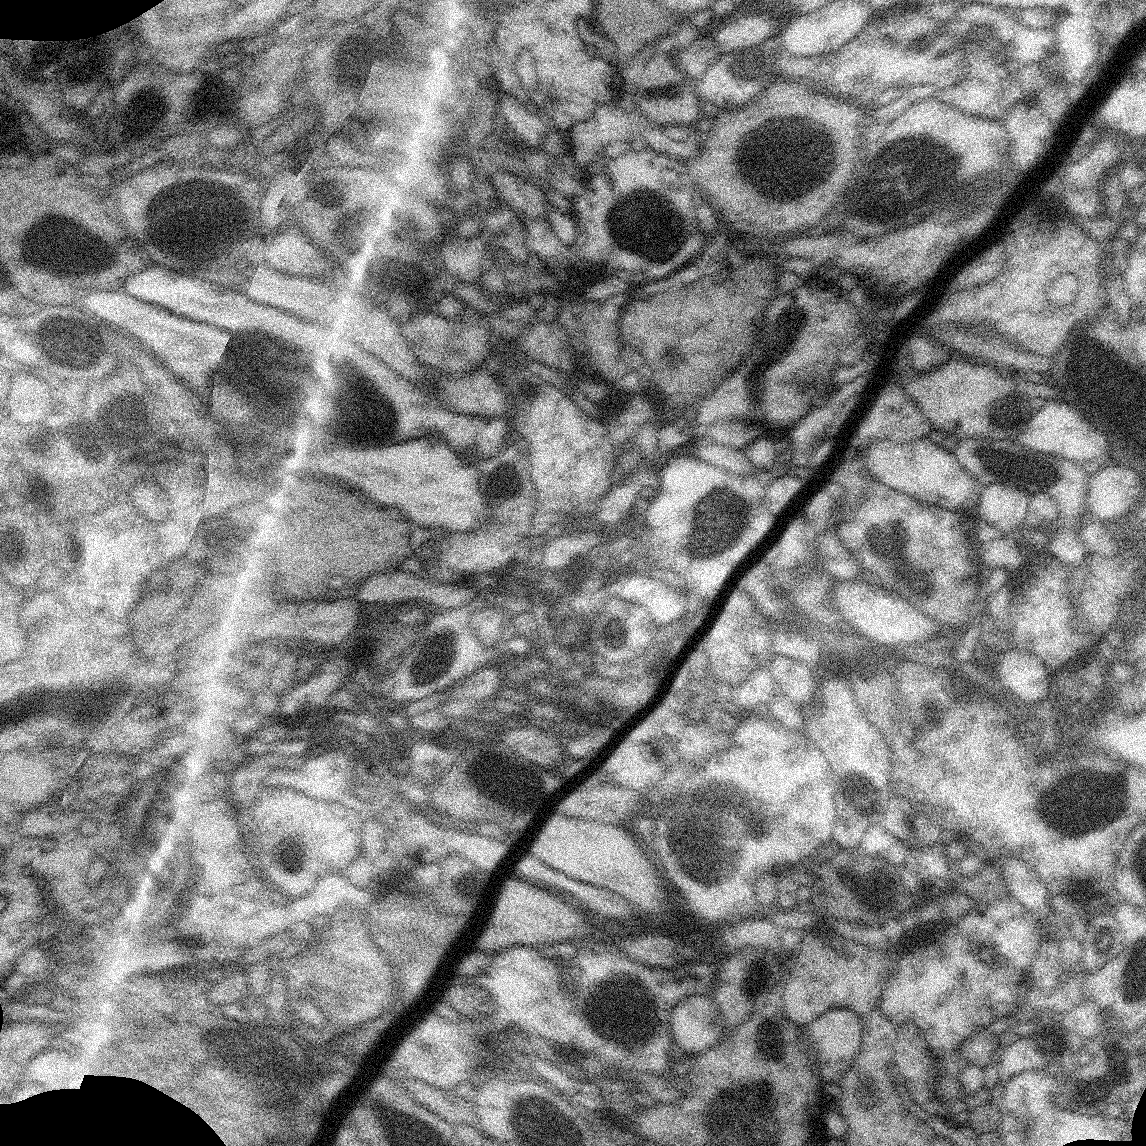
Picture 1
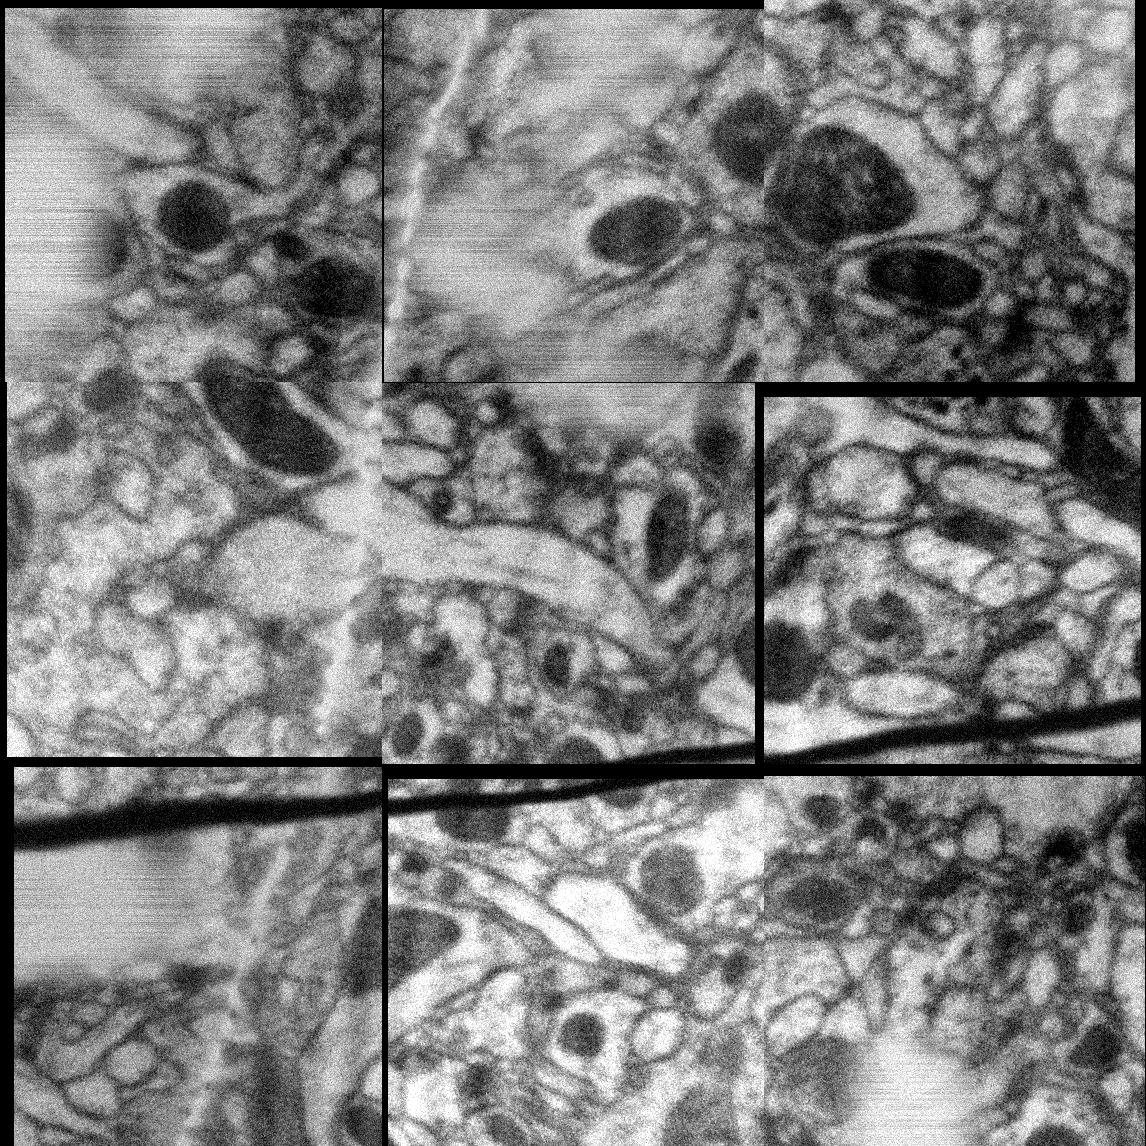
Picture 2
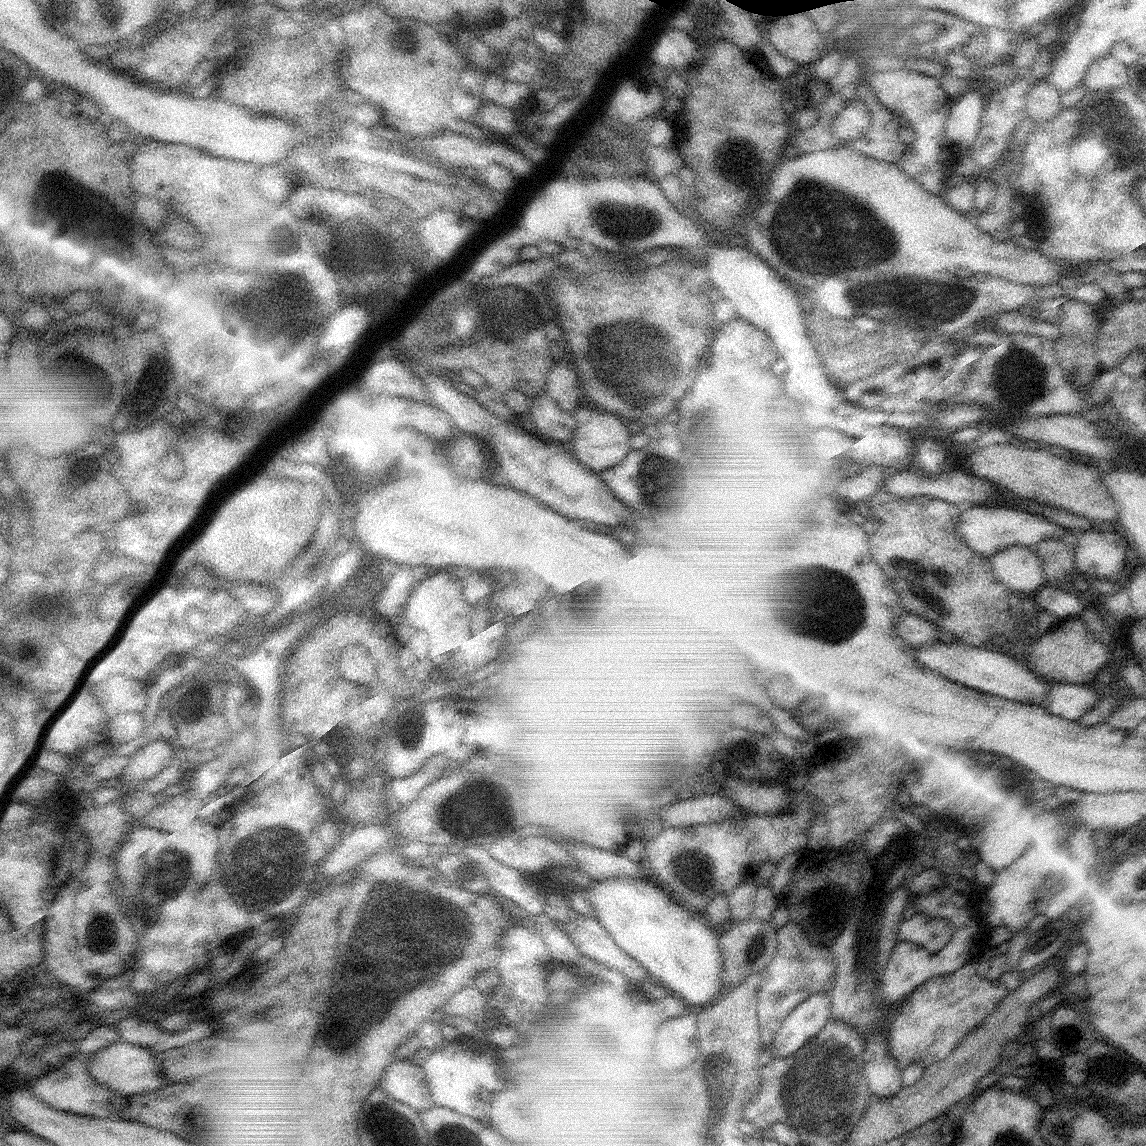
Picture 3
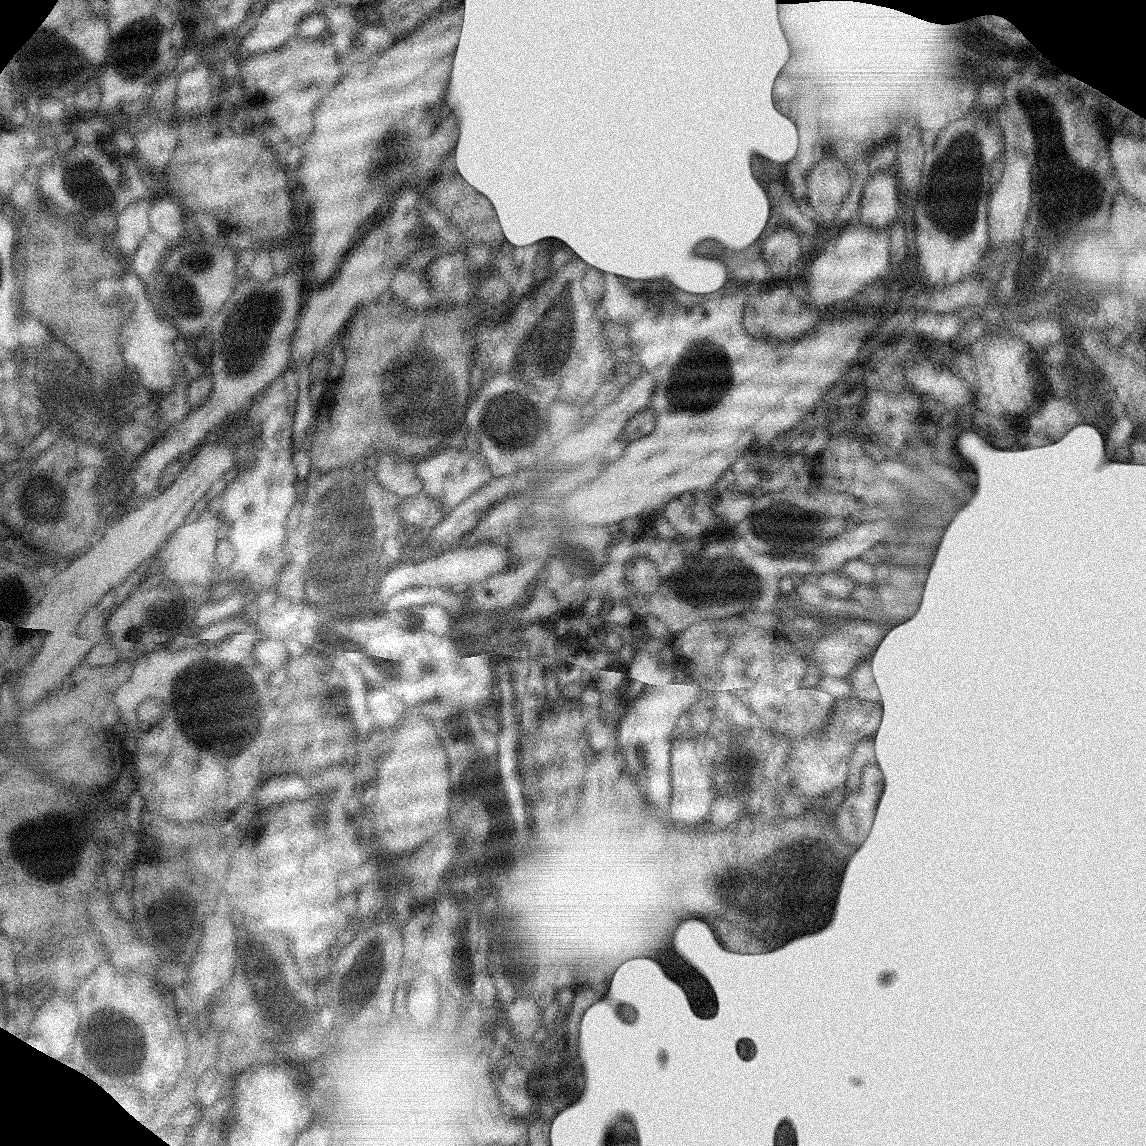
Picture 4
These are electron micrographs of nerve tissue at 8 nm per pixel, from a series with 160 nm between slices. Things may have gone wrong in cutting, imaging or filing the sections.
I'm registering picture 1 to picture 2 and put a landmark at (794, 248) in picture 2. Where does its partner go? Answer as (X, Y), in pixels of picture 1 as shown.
(835, 259)

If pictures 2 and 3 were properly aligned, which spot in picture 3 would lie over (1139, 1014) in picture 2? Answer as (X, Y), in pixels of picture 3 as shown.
(1109, 999)

